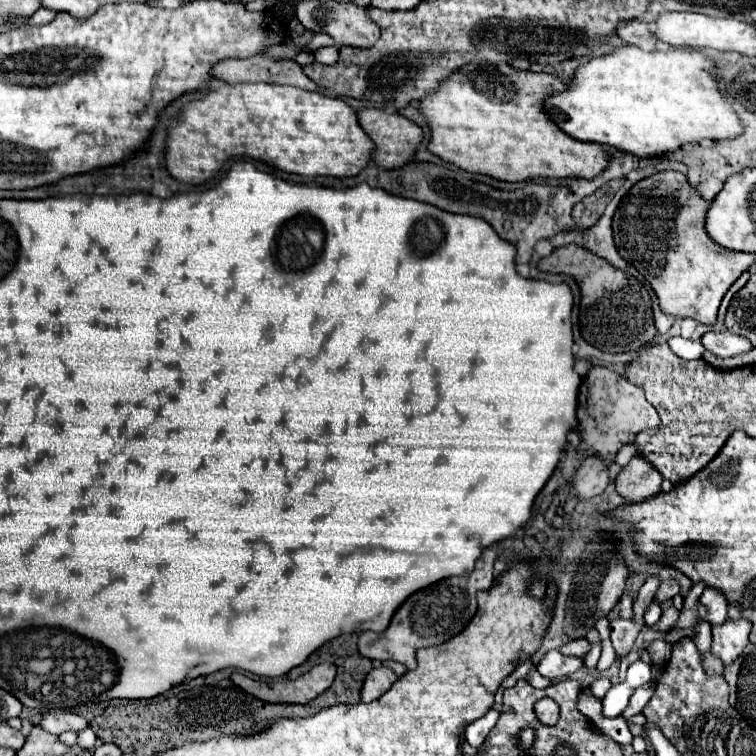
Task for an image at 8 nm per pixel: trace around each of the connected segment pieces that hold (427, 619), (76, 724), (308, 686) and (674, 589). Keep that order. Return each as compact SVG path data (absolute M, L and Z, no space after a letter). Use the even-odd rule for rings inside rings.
M492 545L488 547L476 561L476 567L472 573L462 575L462 577L448 577L440 583L434 583L426 589L416 591L414 595L410 595L400 609L394 613L388 629L384 633L374 633L374 631L364 631L358 637L358 651L360 655L368 657L368 659L392 659L392 661L400 661L404 663L408 669L416 667L416 659L414 653L420 647L434 647L440 645L452 637L456 637L460 631L464 631L464 627L472 621L472 617L476 615L476 593L478 591L488 591L492 587L492 567L494 567L494 559L498 557L502 545ZM378 637L384 639L386 647L378 647Z
M51 709L44 714L40 727L44 727L44 731L48 733L64 733L64 731L80 731L84 729L88 723L84 717L76 715L72 710Z
M320 663L312 667L308 673L300 675L296 681L276 683L278 687L260 683L242 673L232 673L230 679L246 693L256 695L256 699L268 703L308 703L332 685L334 675L336 675L336 667L332 663Z
M666 579L666 581L660 583L660 587L658 587L658 591L656 591L656 601L658 601L658 603L668 601L668 599L672 599L672 597L678 595L678 593L680 593L680 585L678 585L678 581L674 581L674 579Z

